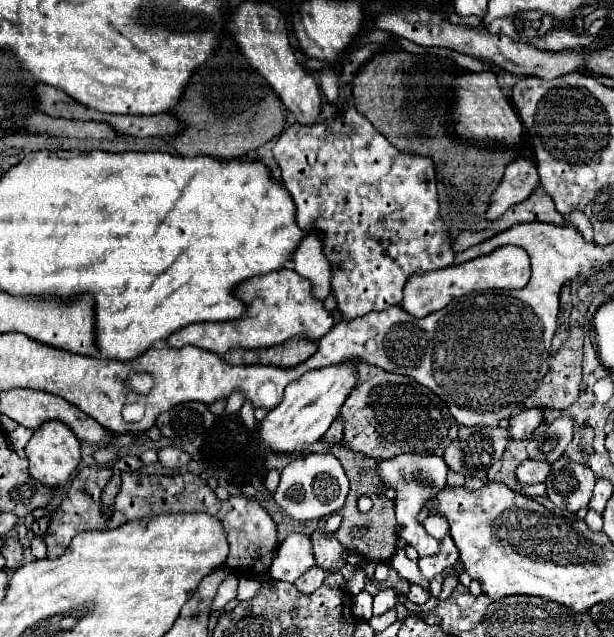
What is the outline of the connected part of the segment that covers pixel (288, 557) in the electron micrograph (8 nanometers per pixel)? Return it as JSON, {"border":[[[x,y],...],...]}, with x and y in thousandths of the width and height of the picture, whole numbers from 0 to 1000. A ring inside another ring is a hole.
{"border":[[[472,838],[453,857],[436,901],[446,911],[482,914],[482,907],[492,904],[508,889],[511,889],[511,867],[505,845],[495,838]]]}

